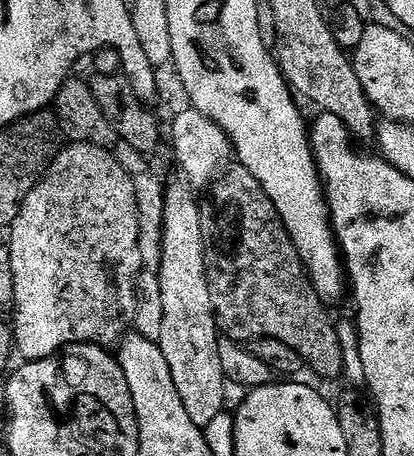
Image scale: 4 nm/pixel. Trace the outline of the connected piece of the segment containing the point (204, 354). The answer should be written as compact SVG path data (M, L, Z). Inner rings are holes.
M179 184L172 188L170 185L165 192L165 226L161 266L157 273L165 318L157 343L161 354L165 354L165 362L169 362L169 374L173 374L177 394L181 394L189 418L193 418L198 428L206 430L209 422L225 410L223 399L227 396L228 385L223 379L219 357L221 333L215 327L215 311L209 298L203 245L205 216L199 213L199 204L191 197L192 189Z

